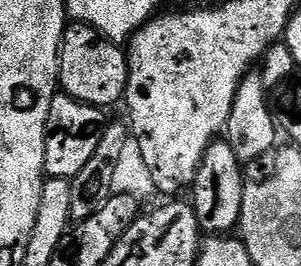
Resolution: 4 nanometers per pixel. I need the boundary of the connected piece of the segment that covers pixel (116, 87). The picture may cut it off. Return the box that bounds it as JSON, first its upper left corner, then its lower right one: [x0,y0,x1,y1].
[60,23,129,110]

